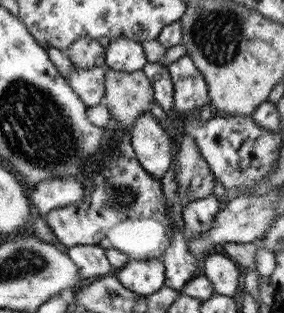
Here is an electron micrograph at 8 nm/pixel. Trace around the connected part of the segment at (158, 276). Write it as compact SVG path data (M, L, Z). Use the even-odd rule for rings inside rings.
M159 258L129 261L114 274L128 291L149 296L165 286L165 266Z

